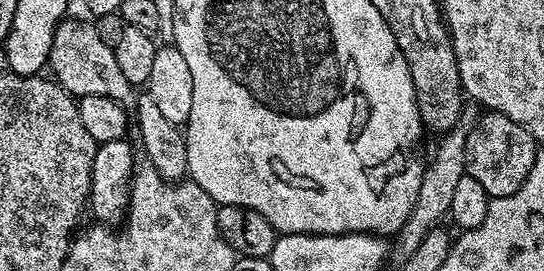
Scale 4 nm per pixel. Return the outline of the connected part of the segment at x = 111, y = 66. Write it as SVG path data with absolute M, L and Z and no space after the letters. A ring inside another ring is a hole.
M72 17L62 19L55 29L48 66L51 71L53 67L52 78L74 97L98 95L125 101L131 91L127 77L123 77L119 69L119 61L115 61L112 47L107 46L99 37L92 22L84 23L83 20Z

